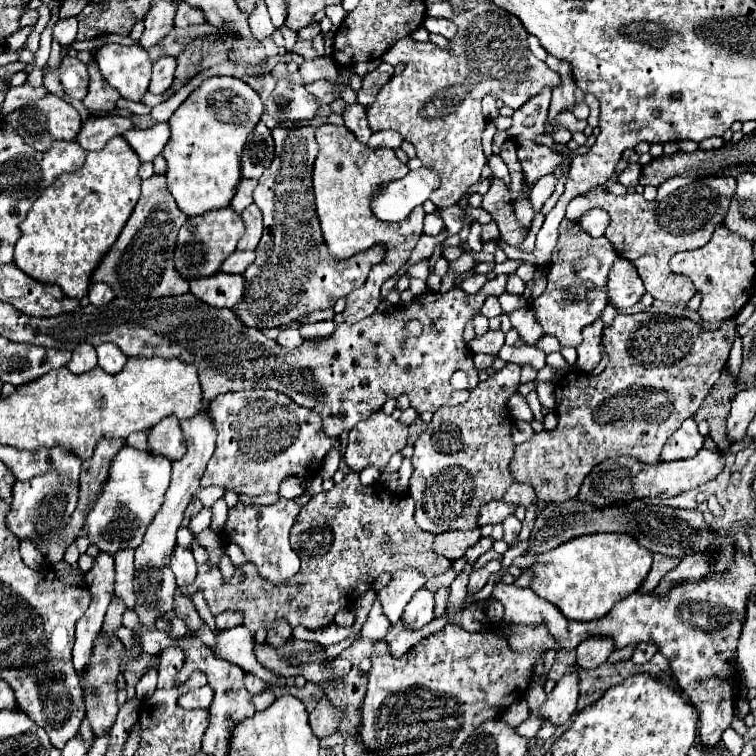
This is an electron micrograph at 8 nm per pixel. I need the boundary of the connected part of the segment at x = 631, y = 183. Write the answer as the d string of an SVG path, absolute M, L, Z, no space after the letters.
M630 163L620 175L618 175L618 183L622 183L626 189L634 189L638 185L642 167L638 163Z

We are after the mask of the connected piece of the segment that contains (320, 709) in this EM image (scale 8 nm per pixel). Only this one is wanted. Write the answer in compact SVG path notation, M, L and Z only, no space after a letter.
M322 697L316 705L316 709L310 713L310 727L318 739L324 739L324 737L336 733L336 729L340 725L340 717L342 717L342 711L332 707L330 701L326 697Z

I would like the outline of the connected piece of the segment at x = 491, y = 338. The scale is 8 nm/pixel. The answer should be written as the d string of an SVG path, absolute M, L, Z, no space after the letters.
M488 331L482 337L476 337L474 341L470 341L470 349L474 353L488 353L488 355L498 355L498 351L504 345L504 333L502 331Z

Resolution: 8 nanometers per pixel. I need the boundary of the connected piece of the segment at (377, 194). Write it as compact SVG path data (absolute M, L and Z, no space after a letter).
M420 167L416 171L410 171L406 177L400 179L392 179L386 181L378 187L378 191L374 191L372 197L372 211L378 219L382 221L402 221L410 215L410 211L422 203L428 201L430 193L440 185L440 175L438 171L434 171L432 167Z

